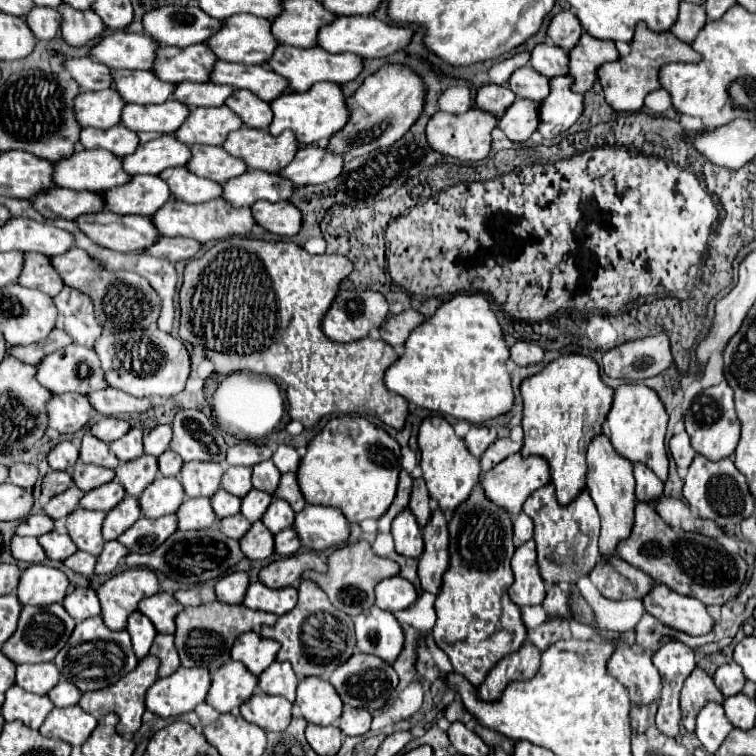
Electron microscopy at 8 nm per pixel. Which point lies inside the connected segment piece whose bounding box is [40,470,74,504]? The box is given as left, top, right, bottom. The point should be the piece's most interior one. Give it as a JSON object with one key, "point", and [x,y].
{"point":[54,483]}

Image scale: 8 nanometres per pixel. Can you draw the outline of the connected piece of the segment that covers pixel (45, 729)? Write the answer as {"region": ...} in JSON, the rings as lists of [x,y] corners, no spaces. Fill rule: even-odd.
{"region":[[[80,706],[54,708],[42,724],[40,734],[48,738],[60,738],[72,746],[80,746],[92,734],[96,724],[98,720],[92,714],[84,712]]]}

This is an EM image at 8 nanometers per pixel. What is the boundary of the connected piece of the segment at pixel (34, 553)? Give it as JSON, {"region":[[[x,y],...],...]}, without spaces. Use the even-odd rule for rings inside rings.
{"region":[[[14,536],[12,544],[10,544],[12,556],[16,560],[28,562],[28,564],[40,564],[46,558],[44,548],[40,546],[38,538],[22,538],[22,536]]]}

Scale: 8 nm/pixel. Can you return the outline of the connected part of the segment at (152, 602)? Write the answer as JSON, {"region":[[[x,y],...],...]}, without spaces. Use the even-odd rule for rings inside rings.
{"region":[[[158,592],[150,598],[144,598],[140,602],[138,610],[152,620],[152,624],[156,626],[156,630],[160,634],[174,634],[174,630],[176,630],[174,618],[178,612],[184,610],[184,606],[180,602],[176,602],[174,596]]]}

